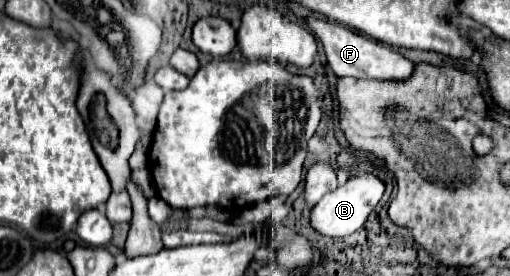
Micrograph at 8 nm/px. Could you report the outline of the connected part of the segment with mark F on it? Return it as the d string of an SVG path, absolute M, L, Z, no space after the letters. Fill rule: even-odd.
M314 16L304 18L304 22L314 32L314 36L322 42L328 66L334 70L336 76L376 78L376 80L402 80L402 78L410 76L410 70L414 70L414 62L406 60L394 48L390 48L386 44L380 44L378 40L366 38L366 36L358 34L358 32L352 32L352 30L348 30L342 24L328 22L328 20L314 18Z

